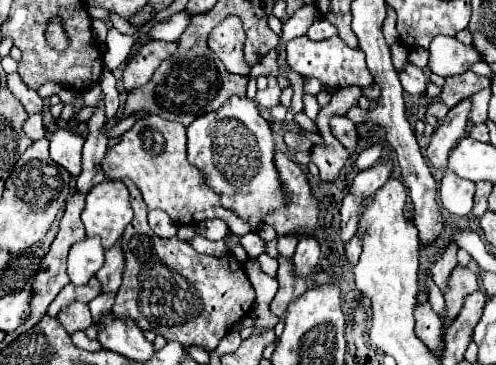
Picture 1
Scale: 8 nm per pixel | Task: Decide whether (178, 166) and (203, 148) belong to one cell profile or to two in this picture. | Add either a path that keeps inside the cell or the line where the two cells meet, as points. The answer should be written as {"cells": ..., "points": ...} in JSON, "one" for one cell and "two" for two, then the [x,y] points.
{"cells":"two","points":[[187,127],[188,160],[204,173],[207,183],[212,187],[212,190],[215,190],[216,194],[220,195],[221,203],[243,218]]}

